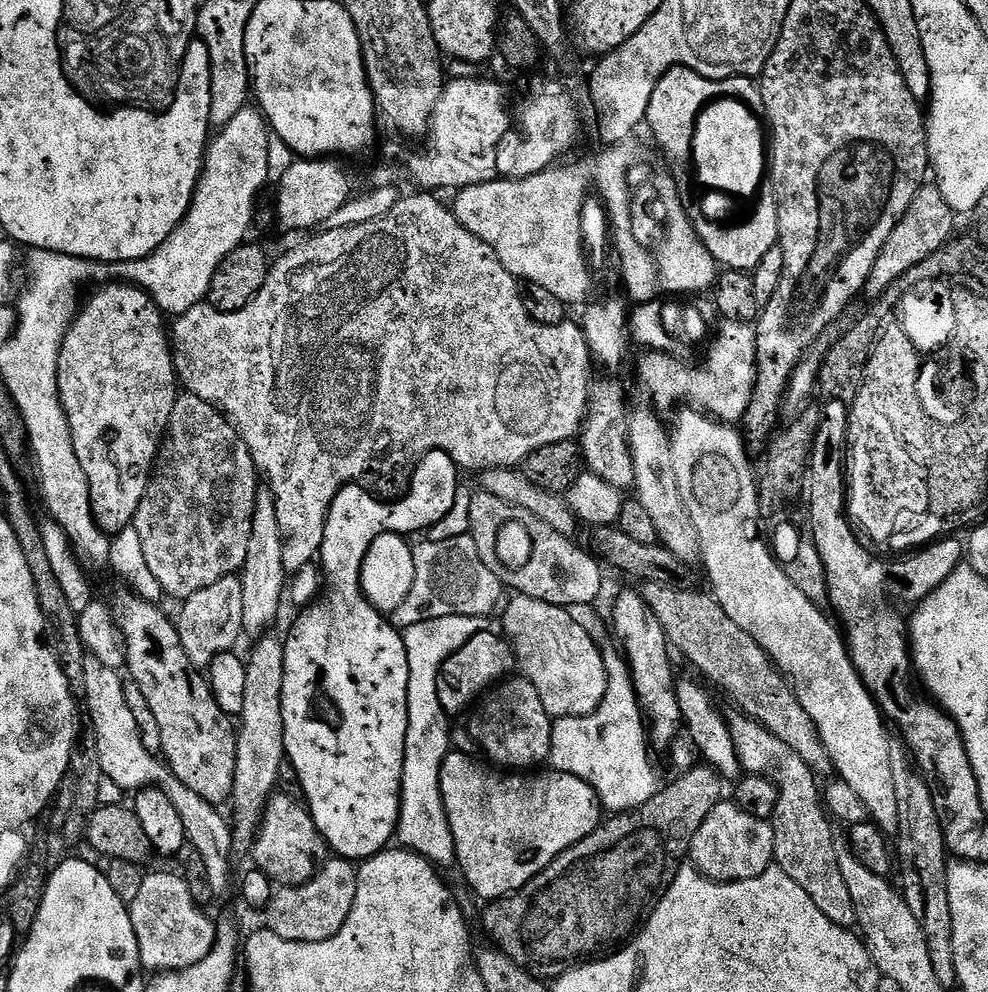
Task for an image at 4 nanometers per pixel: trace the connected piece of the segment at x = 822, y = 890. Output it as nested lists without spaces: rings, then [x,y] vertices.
[[[732,710],[726,716],[729,732],[733,738],[733,746],[743,771],[749,776],[760,776],[768,779],[777,790],[777,804],[770,819],[774,830],[774,864],[782,869],[810,898],[814,898],[814,906],[830,918],[839,928],[849,930],[857,927],[853,899],[846,890],[845,879],[838,868],[835,856],[836,840],[828,826],[829,817],[822,805],[822,796],[816,790],[817,773],[813,772],[782,738],[774,738],[770,730],[766,730],[756,720],[744,715],[739,710]]]

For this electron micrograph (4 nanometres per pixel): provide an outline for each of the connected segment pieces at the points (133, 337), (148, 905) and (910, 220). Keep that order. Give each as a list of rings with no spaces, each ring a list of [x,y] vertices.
[[[109,282],[95,291],[85,304],[83,301],[60,344],[56,382],[60,405],[68,419],[74,454],[88,479],[92,513],[103,532],[115,534],[136,519],[164,430],[174,410],[178,381],[166,324],[164,328],[165,317],[148,294],[135,284],[123,282]]]
[[[148,872],[128,910],[138,940],[141,969],[152,971],[152,974],[177,972],[202,962],[216,941],[216,924],[204,912],[205,909],[191,897],[183,875]]]
[[[922,186],[907,208],[906,214],[896,224],[890,238],[886,240],[886,244],[879,252],[879,256],[875,260],[874,266],[871,268],[871,274],[865,284],[865,295],[869,295],[868,298],[872,300],[879,299],[879,296],[902,274],[949,243],[953,235],[951,232],[954,228],[952,220],[954,220],[954,214],[946,206],[939,188]]]

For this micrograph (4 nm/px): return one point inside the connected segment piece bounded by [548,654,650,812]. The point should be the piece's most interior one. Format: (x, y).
(596, 747)

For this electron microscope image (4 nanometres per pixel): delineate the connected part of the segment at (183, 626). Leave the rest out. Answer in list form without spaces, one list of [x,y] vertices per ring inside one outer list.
[[[237,575],[220,579],[196,594],[185,597],[182,610],[176,617],[176,630],[193,669],[207,669],[216,656],[233,651],[243,637],[242,586]]]

